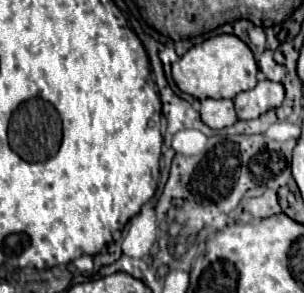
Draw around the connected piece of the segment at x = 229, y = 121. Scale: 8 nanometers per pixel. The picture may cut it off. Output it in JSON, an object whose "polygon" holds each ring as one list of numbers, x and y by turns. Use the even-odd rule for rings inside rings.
{"polygon":[[203,99,201,101,201,119,211,129,223,129,233,125,239,117,235,113,235,103,231,99]]}

